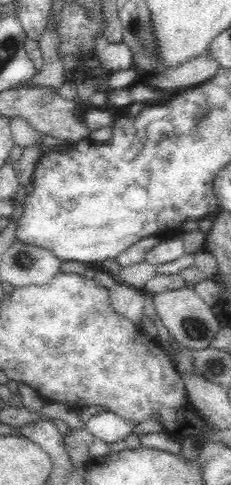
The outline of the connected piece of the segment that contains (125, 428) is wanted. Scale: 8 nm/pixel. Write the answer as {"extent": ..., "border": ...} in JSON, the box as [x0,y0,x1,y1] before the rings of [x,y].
{"extent":[86,411,131,445],"border":[[[111,411],[101,412],[92,416],[86,423],[89,430],[98,441],[103,441],[106,445],[117,443],[131,434],[131,424],[120,415]]]}

